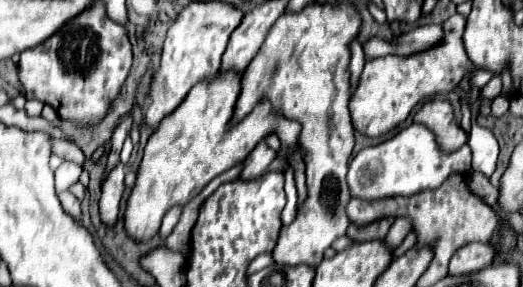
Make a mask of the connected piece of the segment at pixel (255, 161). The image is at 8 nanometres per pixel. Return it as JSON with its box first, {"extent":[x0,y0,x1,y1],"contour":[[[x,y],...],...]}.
{"extent":[241,137,277,179],"contour":[[[265,137],[261,139],[261,143],[251,151],[249,157],[245,157],[243,161],[243,171],[241,171],[241,179],[257,179],[263,175],[263,171],[273,163],[273,159],[277,157],[277,153],[267,145]]]}

